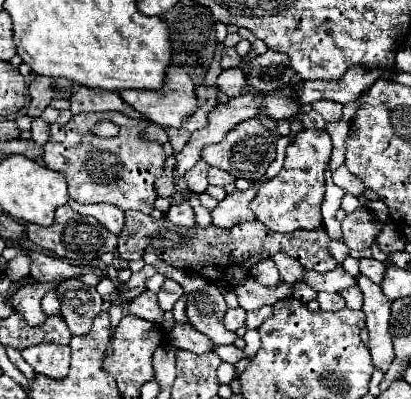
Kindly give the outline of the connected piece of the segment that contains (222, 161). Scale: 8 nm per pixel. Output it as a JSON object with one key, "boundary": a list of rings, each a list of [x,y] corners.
{"boundary":[[[251,118],[251,120],[245,120],[245,122],[237,124],[231,132],[227,132],[223,142],[205,146],[203,152],[201,152],[201,158],[209,166],[215,166],[215,168],[231,172],[235,178],[255,180],[255,178],[265,176],[267,166],[273,162],[273,158],[275,158],[275,140],[273,140],[271,132],[259,120]]]}

